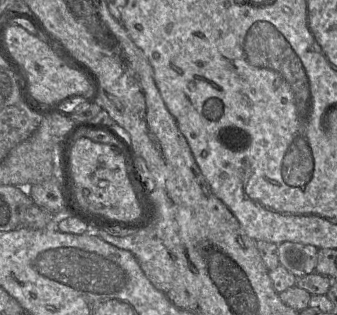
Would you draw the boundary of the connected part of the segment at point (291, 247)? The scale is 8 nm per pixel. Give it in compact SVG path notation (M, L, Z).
M286 241L278 245L281 266L297 278L315 272L318 248L309 244Z

